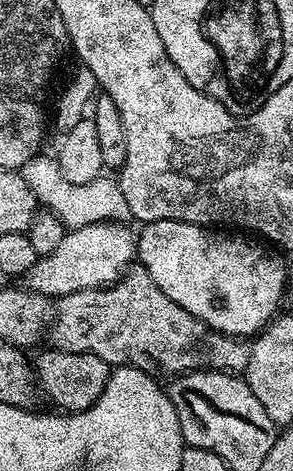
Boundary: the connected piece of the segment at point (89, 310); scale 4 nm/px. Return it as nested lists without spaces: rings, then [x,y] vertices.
[[[140,264],[131,265],[125,275],[111,286],[72,292],[57,299],[54,317],[48,327],[48,342],[55,350],[100,356],[100,360],[110,363],[114,368],[141,363],[143,358],[147,371],[163,370],[169,376],[190,374],[194,370],[242,372],[250,359],[250,346],[243,339],[221,334],[208,324],[196,320],[192,312],[184,312],[184,308],[180,308],[176,300],[168,300],[168,296],[164,296],[164,292],[156,288],[152,276],[148,276],[148,272]]]

